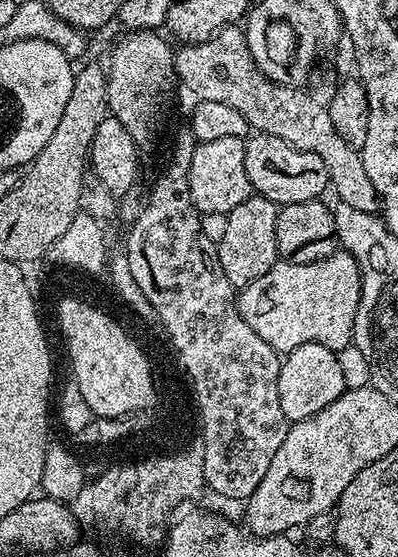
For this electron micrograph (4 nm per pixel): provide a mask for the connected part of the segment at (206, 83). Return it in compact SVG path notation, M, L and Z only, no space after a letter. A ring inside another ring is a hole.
M227 26L210 37L209 40L200 40L196 44L183 43L174 54L174 74L179 85L182 84L194 95L195 101L204 102L224 102L228 106L233 106L235 110L240 110L244 118L250 123L251 129L255 133L267 132L276 138L284 138L292 146L300 150L308 150L320 154L324 161L324 166L328 170L330 179L329 187L335 190L341 203L352 206L356 210L364 210L365 213L375 213L380 206L375 187L368 179L368 174L364 171L362 153L359 149L348 146L344 138L336 131L336 126L332 123L332 114L325 103L322 104L314 96L302 92L301 87L287 86L284 84L273 84L265 74L256 66L252 54L248 50L245 31L238 26Z

